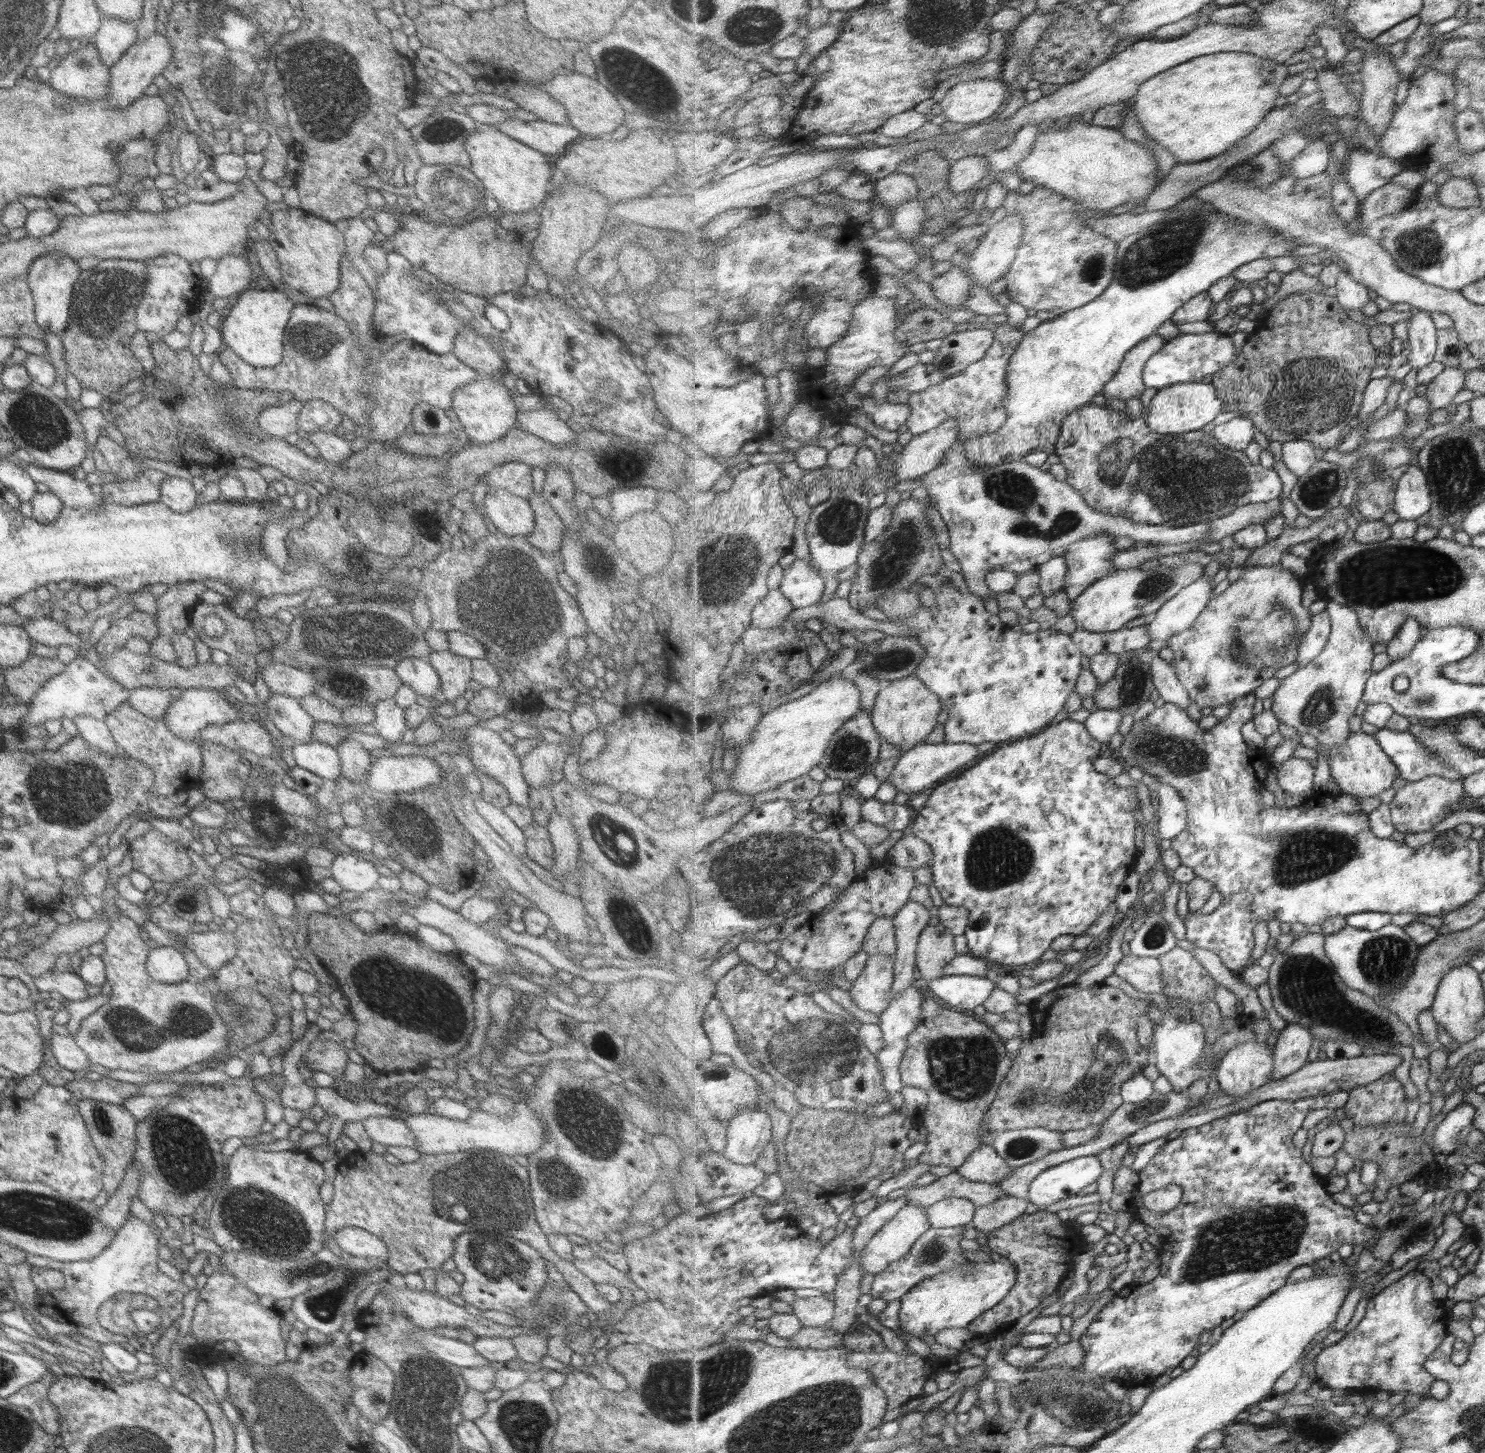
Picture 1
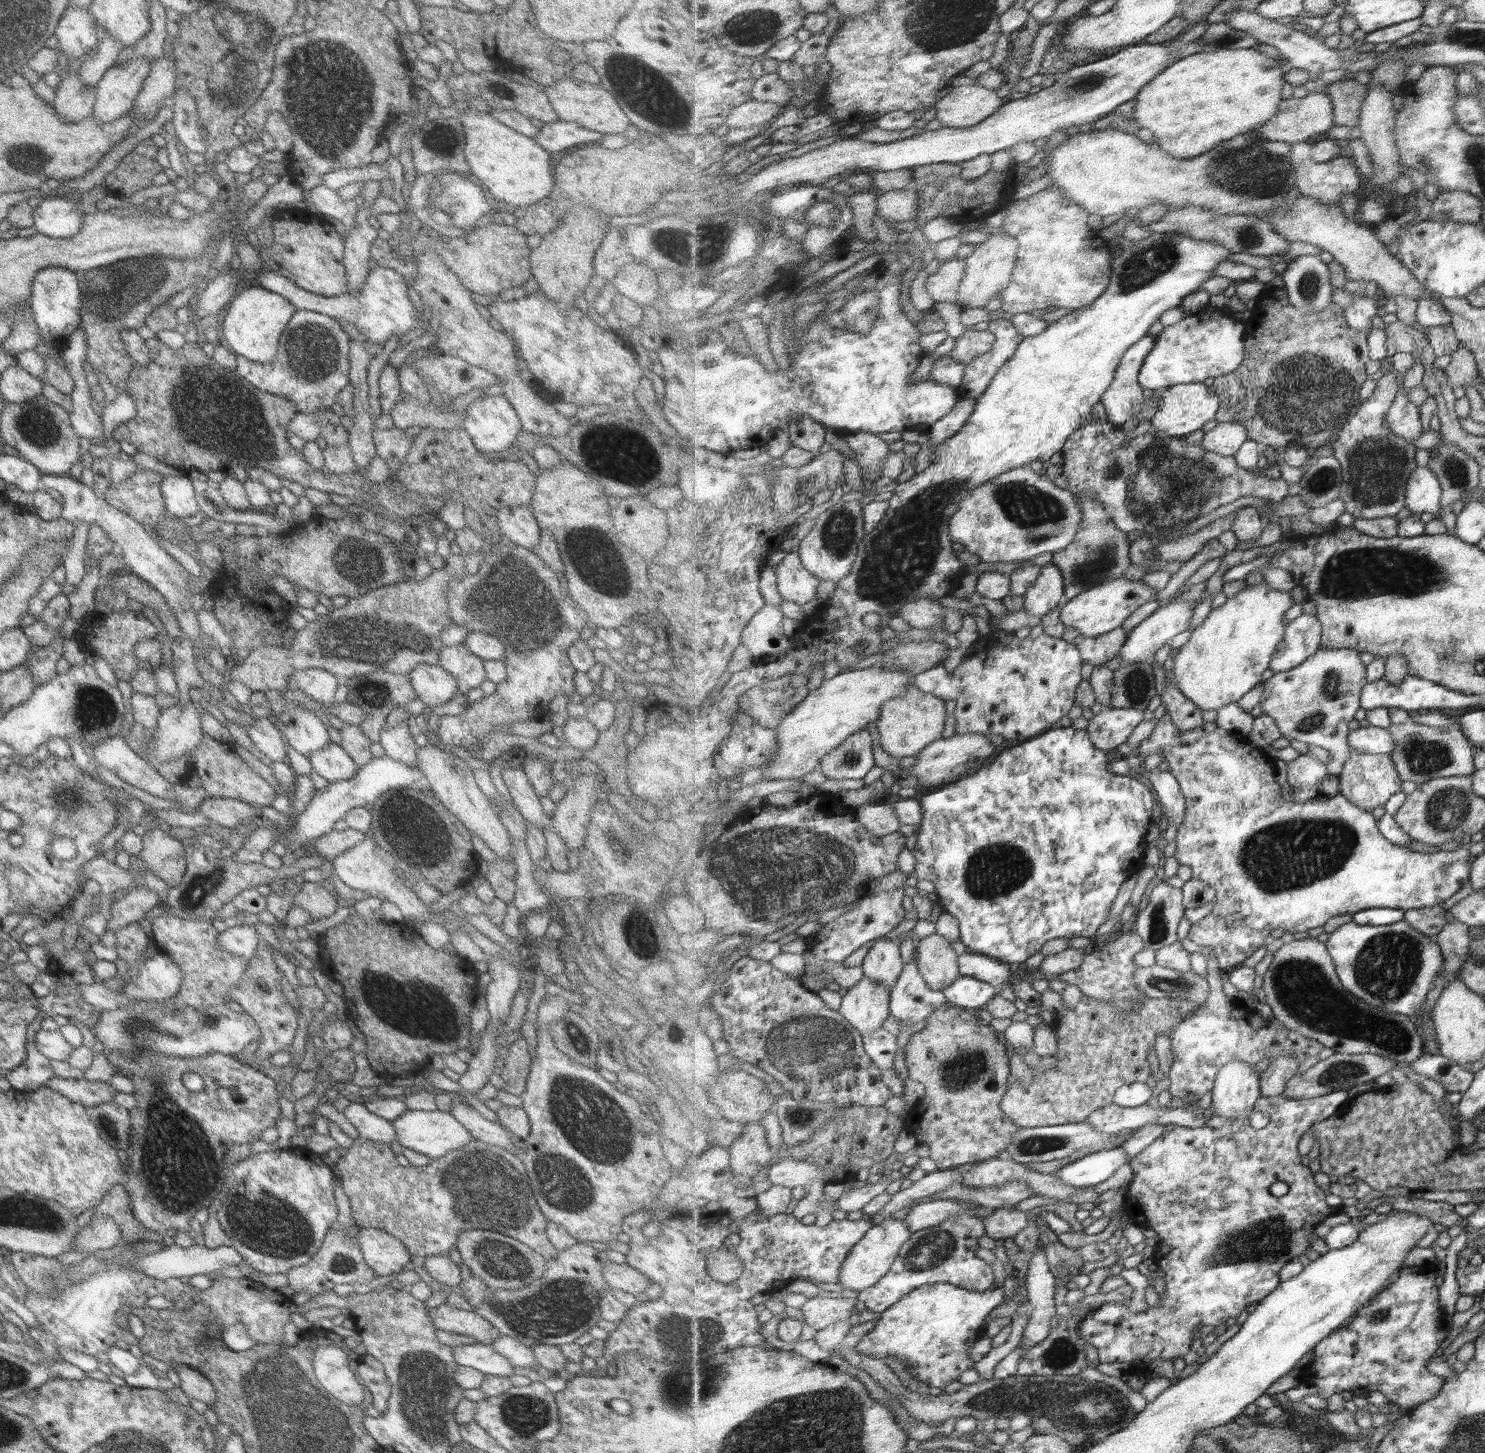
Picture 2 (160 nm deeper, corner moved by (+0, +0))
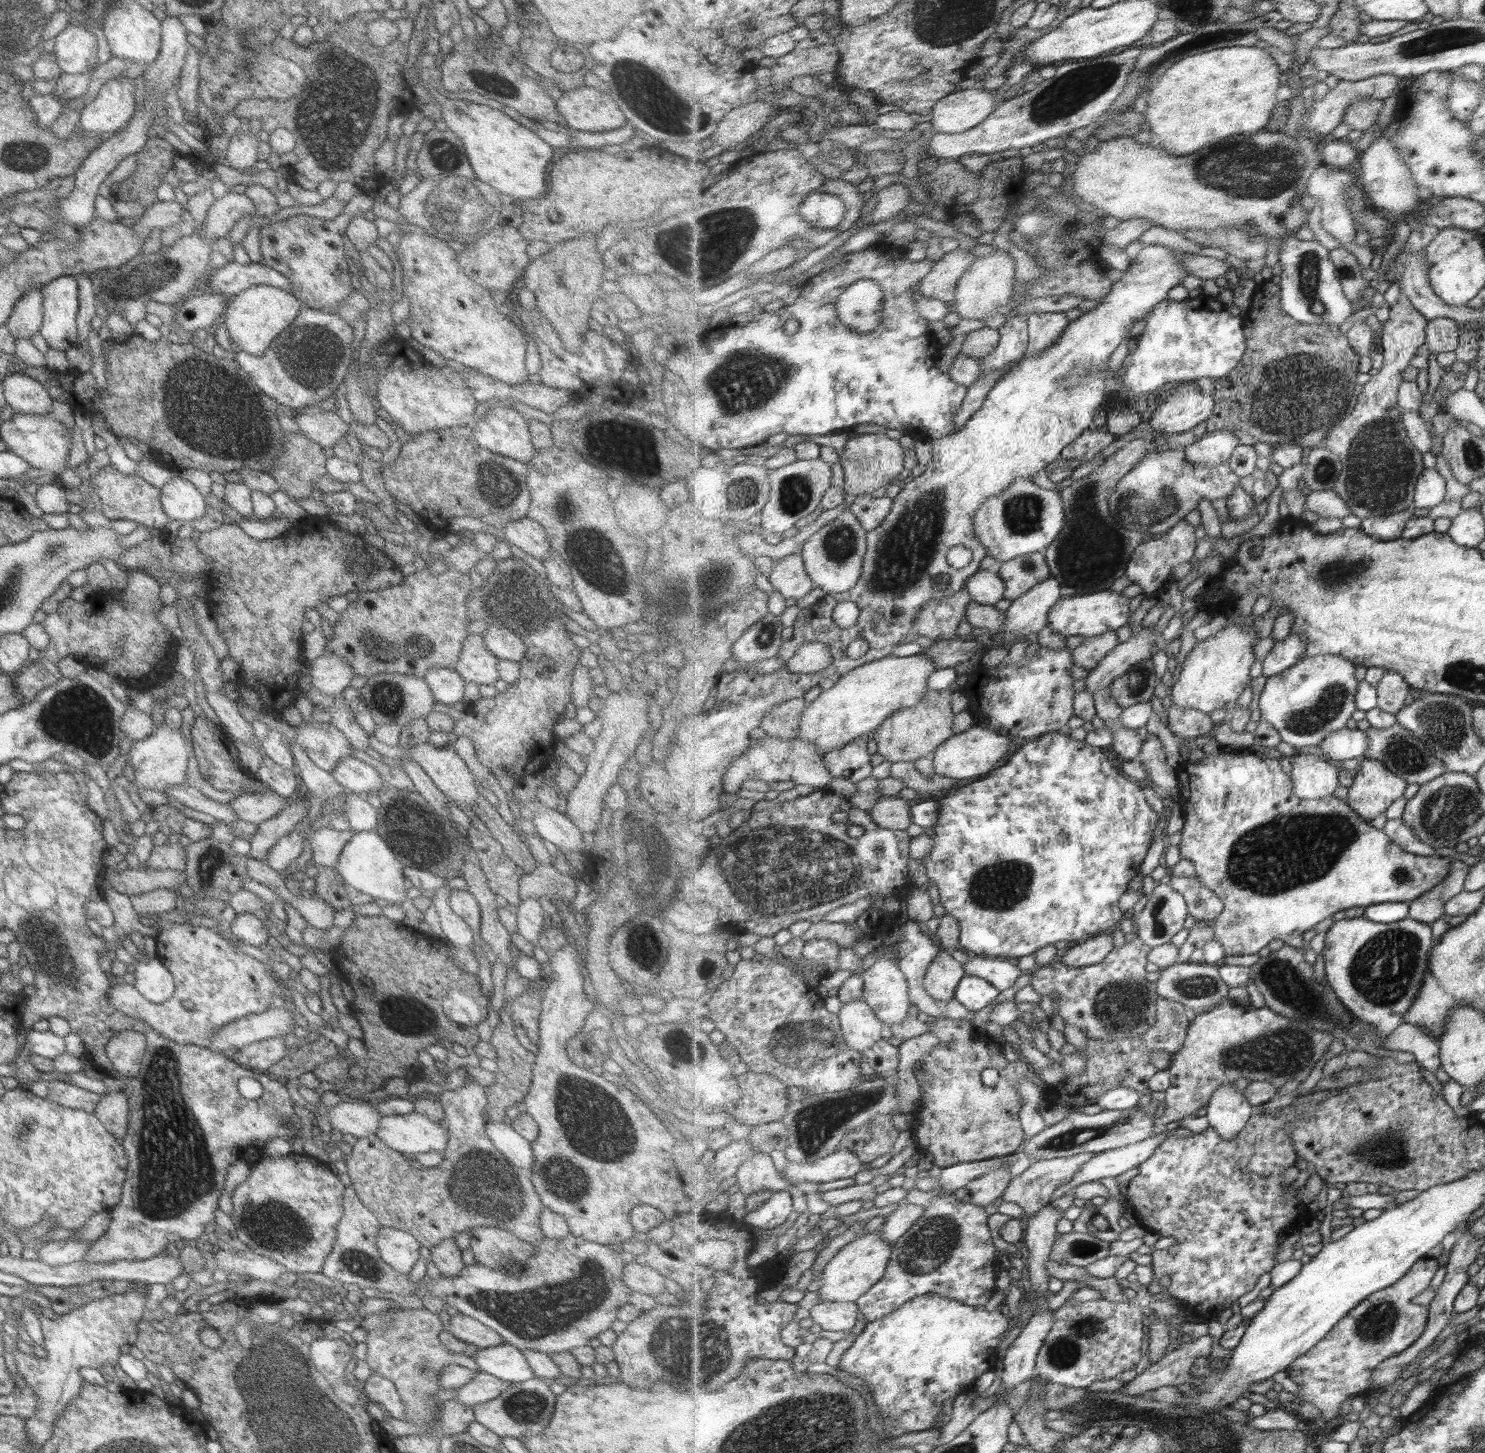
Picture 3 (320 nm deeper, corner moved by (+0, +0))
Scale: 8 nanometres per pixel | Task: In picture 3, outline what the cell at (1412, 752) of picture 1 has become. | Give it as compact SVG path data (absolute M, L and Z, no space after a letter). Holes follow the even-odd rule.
M1343 728L1329 734L1318 747L1327 760L1333 760L1333 763L1351 759L1361 760L1369 750L1369 737L1367 731Z

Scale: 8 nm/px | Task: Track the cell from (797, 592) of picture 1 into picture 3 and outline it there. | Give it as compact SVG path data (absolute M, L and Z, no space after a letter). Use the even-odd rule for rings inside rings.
M801 553L773 561L769 579L785 598L803 598L817 586L806 571Z

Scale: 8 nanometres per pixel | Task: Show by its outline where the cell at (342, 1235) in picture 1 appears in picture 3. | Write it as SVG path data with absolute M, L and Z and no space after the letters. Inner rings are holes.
M381 1227L375 1237L375 1250L393 1270L406 1274L419 1260L419 1242L401 1230Z

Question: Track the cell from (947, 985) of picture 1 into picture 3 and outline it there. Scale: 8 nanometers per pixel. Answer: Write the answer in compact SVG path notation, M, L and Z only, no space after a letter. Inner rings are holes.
M967 974L959 983L955 999L962 1002L969 1010L983 1010L995 1003L1000 990L987 979L979 975Z

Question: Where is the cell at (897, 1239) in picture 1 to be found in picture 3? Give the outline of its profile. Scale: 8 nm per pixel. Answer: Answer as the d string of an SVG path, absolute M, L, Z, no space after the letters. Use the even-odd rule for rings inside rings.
M875 1231L851 1241L824 1266L818 1294L821 1302L858 1303L886 1273L894 1245L891 1245Z

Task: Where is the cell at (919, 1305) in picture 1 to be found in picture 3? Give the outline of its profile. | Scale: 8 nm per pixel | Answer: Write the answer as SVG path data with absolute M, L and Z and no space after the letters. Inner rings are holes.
M925 1295L905 1303L895 1313L875 1322L868 1322L863 1331L853 1340L841 1356L838 1370L862 1378L878 1406L884 1430L880 1436L929 1430L938 1422L943 1404L959 1396L967 1386L973 1385L979 1376L993 1370L996 1348L1001 1344L1003 1334L1009 1330L1009 1319L1000 1310L987 1312L982 1307L971 1307L959 1301Z

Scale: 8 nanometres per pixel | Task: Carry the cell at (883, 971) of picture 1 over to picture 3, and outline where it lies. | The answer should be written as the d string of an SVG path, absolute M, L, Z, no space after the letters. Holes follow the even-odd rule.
M858 998L842 1005L838 1012L842 1021L842 1031L845 1044L851 1050L865 1052L875 1043L885 1038L886 1028L877 1018L866 1000Z

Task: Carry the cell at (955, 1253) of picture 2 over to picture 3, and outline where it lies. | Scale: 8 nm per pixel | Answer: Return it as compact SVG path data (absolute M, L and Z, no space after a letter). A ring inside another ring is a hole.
M955 1195L936 1196L928 1204L927 1212L923 1213L923 1218L911 1226L911 1230L894 1244L890 1256L890 1264L887 1267L883 1278L873 1286L858 1301L859 1311L864 1315L868 1322L875 1322L895 1313L902 1308L905 1303L913 1301L925 1295L939 1295L939 1297L959 1301L971 1307L983 1307L993 1296L997 1289L996 1266L999 1261L995 1258L995 1244L991 1236L991 1228L987 1226L989 1214L985 1208L967 1202L961 1202Z

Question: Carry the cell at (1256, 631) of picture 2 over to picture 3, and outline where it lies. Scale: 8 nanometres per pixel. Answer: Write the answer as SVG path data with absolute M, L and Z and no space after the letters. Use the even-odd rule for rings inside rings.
M1229 620L1227 627L1198 641L1181 666L1179 679L1170 694L1172 704L1181 710L1194 709L1207 715L1213 714L1215 710L1233 712L1239 696L1251 684L1251 666L1256 663L1253 654L1255 638L1257 630L1253 624L1251 629L1245 629L1241 624Z

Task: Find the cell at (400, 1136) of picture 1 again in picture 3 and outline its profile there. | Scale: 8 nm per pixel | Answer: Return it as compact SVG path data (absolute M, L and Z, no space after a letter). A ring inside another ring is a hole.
M361 1100L339 1101L325 1113L327 1124L333 1130L355 1138L365 1138L376 1131L380 1114L371 1102Z

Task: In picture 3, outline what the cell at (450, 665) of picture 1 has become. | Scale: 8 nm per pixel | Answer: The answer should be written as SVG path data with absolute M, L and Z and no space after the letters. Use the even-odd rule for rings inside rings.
M468 634L457 662L452 668L465 684L493 685L497 678L498 658L488 651L480 634Z

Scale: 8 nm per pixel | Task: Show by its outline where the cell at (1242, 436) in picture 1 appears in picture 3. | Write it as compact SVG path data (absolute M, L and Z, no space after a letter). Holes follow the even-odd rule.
M1230 430L1207 431L1206 434L1196 442L1183 447L1186 459L1193 464L1206 464L1213 468L1225 462L1228 462L1235 452L1235 449L1240 445L1240 438L1234 435Z

